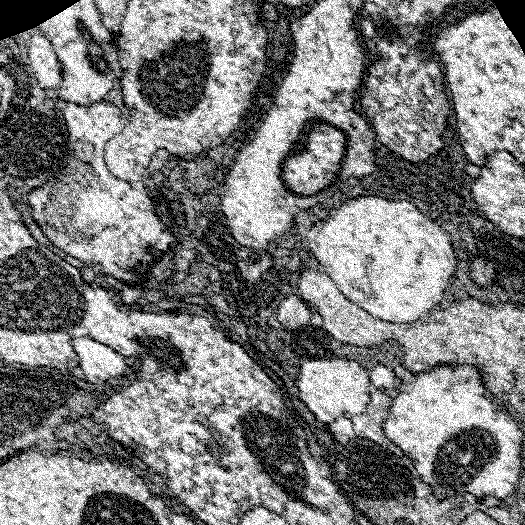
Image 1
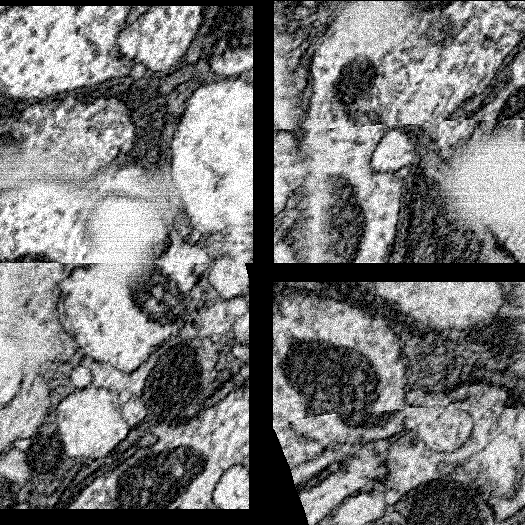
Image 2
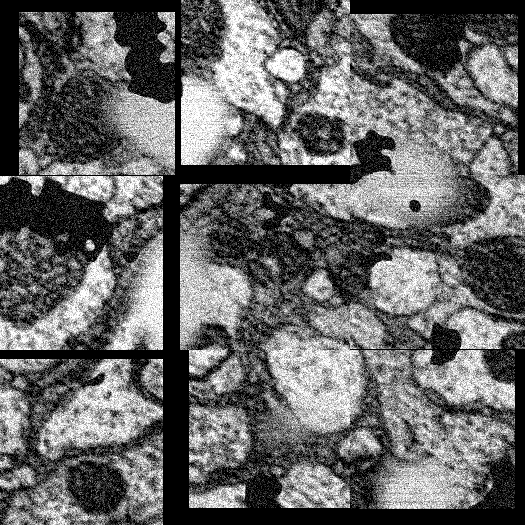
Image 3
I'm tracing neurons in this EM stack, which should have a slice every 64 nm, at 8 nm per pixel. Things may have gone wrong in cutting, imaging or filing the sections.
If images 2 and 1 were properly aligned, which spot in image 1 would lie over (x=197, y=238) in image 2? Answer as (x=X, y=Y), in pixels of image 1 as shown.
(x=302, y=224)

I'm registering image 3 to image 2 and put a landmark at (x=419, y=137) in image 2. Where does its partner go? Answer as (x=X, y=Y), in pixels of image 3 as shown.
(x=317, y=64)

